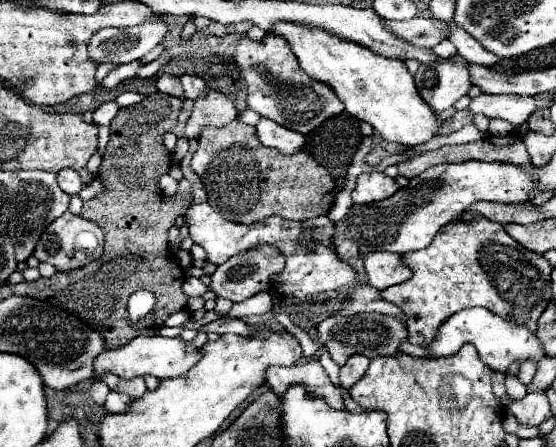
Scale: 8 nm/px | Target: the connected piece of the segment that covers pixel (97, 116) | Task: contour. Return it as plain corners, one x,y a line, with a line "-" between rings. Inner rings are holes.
109,101
109,103
103,103
95,113
93,113
93,123
97,125
109,125
111,119
115,117
119,105
115,101

